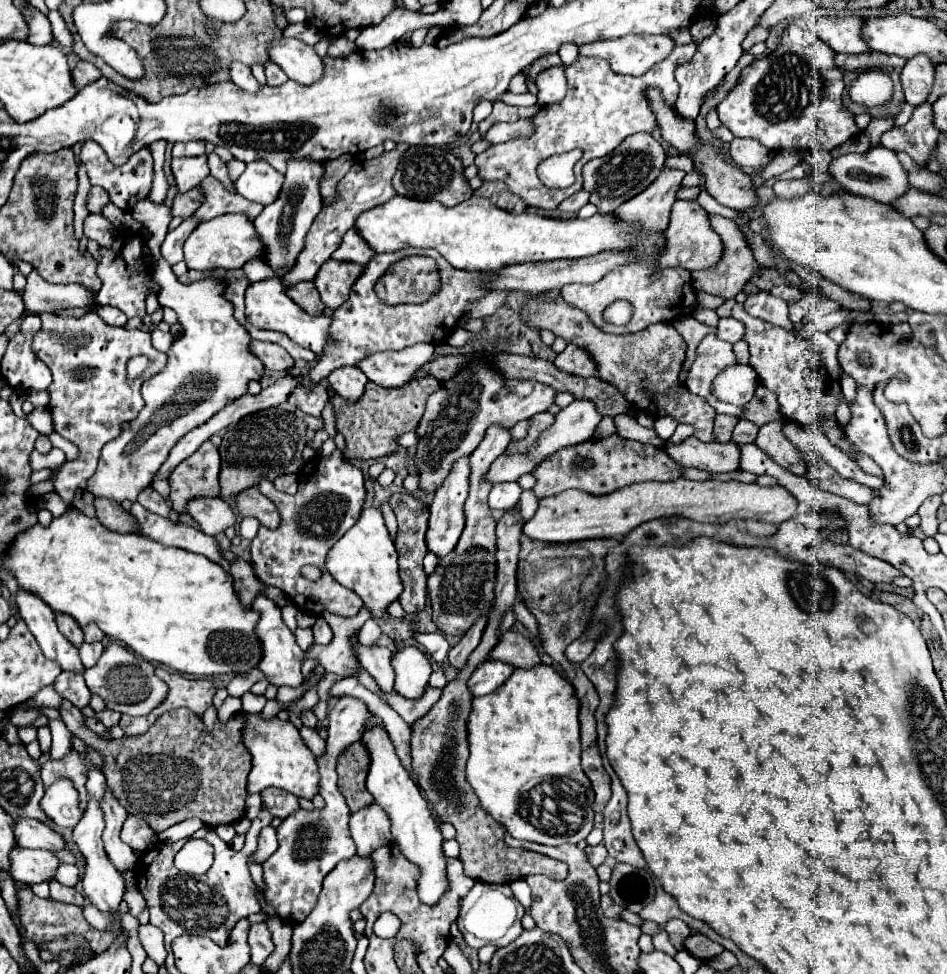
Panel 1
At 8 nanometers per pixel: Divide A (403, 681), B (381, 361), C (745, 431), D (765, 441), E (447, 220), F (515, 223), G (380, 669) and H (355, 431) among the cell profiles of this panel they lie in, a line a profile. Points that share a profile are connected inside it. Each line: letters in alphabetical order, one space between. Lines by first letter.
A
B
C
D
E F
G
H

